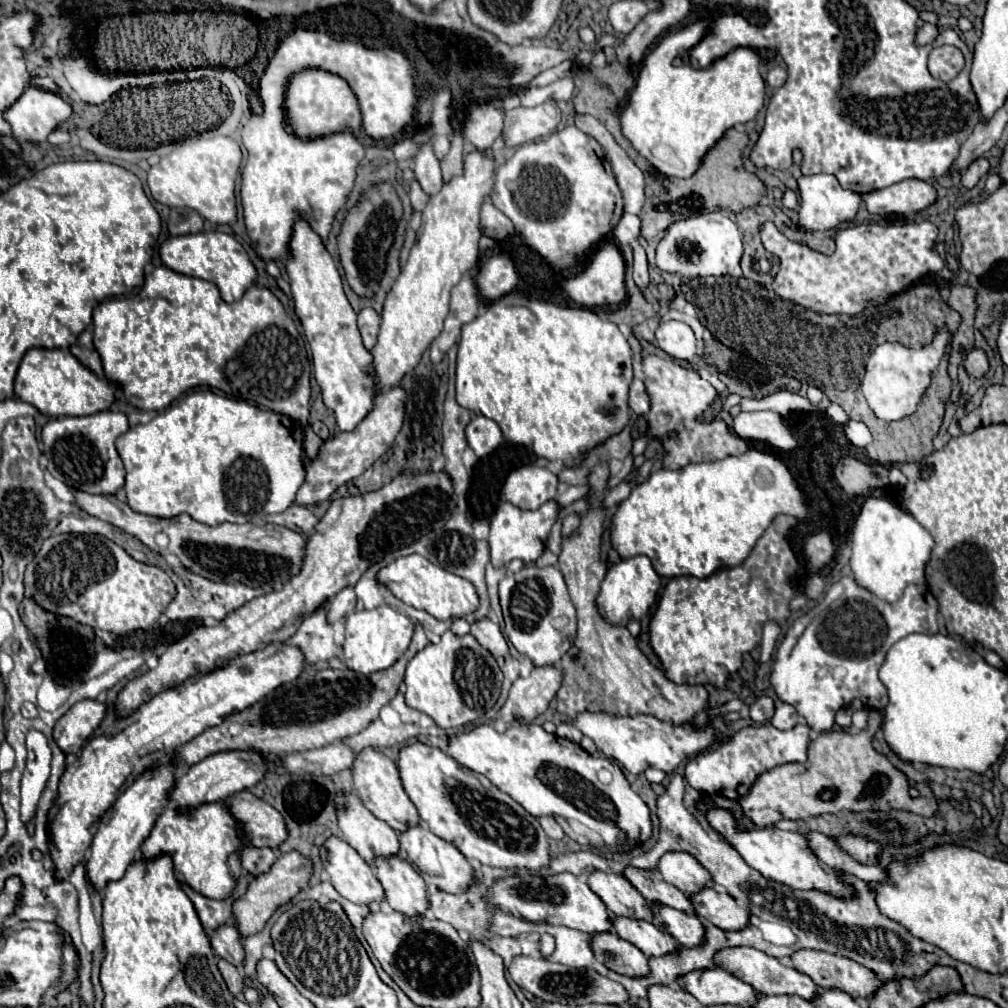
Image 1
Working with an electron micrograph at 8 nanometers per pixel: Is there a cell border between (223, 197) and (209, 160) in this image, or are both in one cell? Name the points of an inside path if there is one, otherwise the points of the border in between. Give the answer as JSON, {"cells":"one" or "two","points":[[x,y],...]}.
{"cells":"one","points":[[212,188]]}

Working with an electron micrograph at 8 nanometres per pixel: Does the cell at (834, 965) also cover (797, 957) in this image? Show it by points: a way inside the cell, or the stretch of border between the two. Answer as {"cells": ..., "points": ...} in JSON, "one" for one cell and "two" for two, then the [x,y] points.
{"cells":"one","points":[[816,958]]}

